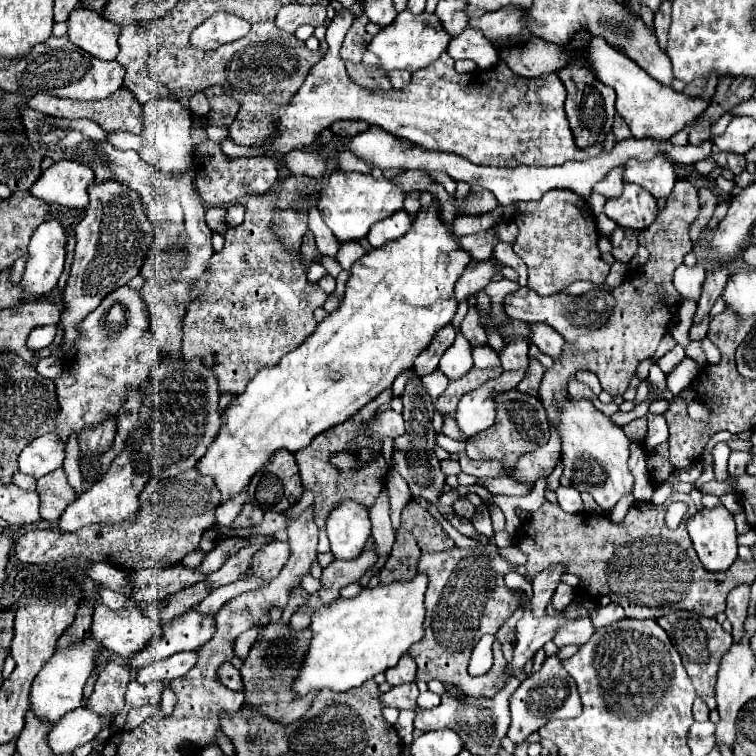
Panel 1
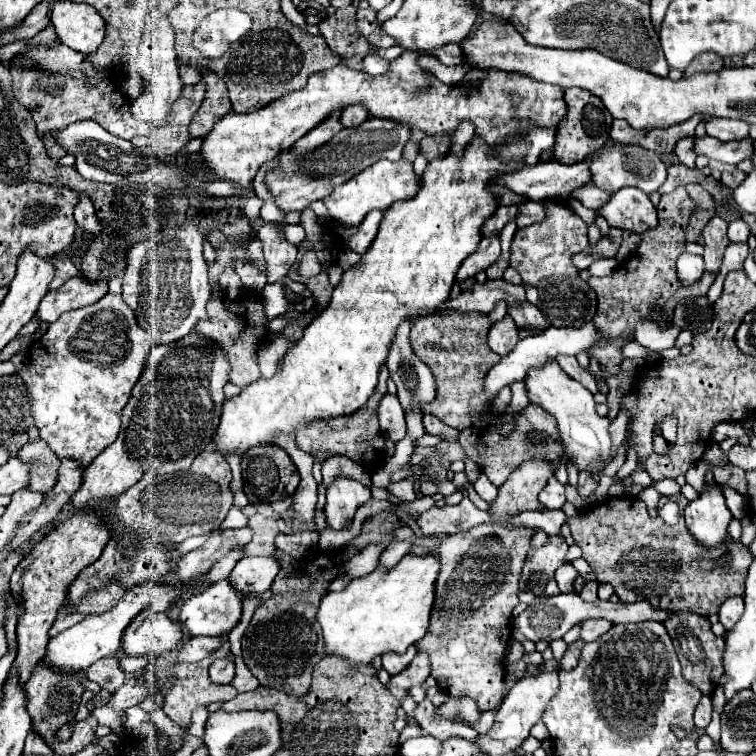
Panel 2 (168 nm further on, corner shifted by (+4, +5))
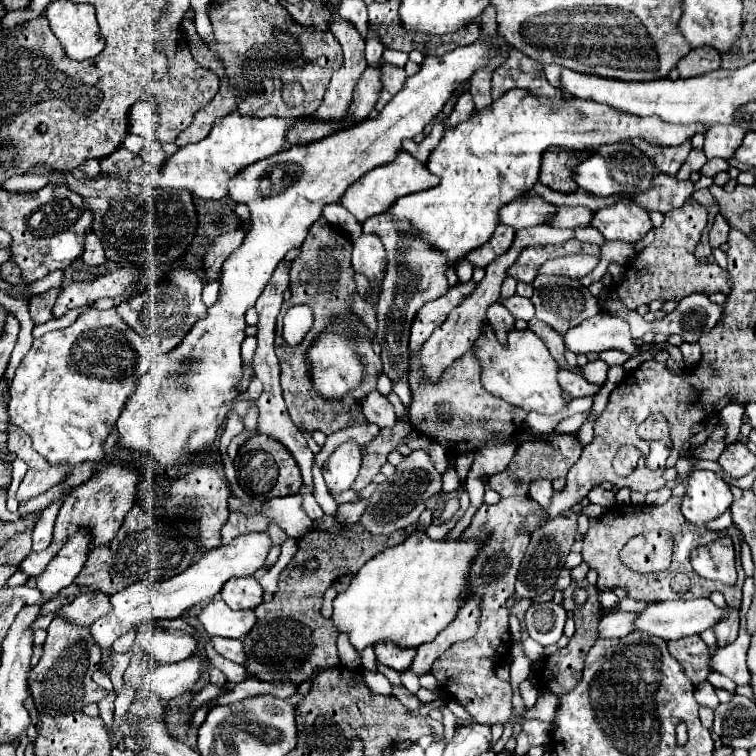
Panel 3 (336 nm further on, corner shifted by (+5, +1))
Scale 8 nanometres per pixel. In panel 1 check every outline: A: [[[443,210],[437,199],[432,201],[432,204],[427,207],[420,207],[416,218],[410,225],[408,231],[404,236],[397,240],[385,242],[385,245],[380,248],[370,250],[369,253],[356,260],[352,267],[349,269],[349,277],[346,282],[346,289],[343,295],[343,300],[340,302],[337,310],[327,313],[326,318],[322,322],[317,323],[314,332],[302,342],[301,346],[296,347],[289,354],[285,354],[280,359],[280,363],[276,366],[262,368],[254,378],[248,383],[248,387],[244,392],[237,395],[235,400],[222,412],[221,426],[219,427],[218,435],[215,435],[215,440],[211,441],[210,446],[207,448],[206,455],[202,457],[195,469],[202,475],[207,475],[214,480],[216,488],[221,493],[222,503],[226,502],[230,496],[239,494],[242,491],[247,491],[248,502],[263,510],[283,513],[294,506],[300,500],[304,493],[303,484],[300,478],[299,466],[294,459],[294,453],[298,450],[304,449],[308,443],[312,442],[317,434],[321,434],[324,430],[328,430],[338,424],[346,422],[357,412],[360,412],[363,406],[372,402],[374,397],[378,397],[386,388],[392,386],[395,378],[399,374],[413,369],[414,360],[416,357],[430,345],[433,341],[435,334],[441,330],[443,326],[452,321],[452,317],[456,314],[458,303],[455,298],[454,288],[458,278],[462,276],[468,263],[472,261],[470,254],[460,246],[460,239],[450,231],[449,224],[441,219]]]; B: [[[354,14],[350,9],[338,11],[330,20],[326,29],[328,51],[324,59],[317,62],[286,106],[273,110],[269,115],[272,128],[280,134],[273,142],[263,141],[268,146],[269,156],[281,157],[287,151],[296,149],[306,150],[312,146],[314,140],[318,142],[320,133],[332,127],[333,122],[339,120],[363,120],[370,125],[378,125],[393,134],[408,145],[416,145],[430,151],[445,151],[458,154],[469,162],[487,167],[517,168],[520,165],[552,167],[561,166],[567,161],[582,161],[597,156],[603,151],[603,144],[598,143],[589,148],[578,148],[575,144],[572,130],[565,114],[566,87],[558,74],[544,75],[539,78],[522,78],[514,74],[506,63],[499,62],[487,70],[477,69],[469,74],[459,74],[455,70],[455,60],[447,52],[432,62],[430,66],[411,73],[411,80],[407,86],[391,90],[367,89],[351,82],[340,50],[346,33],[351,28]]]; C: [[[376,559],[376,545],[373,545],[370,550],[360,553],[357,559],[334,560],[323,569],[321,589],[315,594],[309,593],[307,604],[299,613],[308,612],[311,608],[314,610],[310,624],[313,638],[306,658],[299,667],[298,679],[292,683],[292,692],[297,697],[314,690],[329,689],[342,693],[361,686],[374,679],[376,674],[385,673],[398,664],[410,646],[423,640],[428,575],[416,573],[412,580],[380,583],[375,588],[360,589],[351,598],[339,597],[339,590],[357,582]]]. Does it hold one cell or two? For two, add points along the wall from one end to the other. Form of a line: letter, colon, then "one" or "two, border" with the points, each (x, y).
A: two, border (293, 453), (286, 449), (278, 450), (250, 478), (246, 489)
B: one
C: two, border (338, 597), (326, 604), (314, 611)

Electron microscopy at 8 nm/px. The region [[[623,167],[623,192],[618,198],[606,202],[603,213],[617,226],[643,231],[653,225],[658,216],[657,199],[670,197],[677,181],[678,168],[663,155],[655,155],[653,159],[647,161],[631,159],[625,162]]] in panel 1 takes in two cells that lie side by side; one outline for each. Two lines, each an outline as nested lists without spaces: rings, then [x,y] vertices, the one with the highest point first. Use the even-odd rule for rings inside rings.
[[[663,155],[640,161],[631,159],[623,165],[623,183],[642,186],[654,198],[669,198],[677,181],[678,168]]]
[[[624,183],[622,194],[608,200],[603,213],[617,226],[643,231],[653,225],[658,216],[656,201],[642,186]]]

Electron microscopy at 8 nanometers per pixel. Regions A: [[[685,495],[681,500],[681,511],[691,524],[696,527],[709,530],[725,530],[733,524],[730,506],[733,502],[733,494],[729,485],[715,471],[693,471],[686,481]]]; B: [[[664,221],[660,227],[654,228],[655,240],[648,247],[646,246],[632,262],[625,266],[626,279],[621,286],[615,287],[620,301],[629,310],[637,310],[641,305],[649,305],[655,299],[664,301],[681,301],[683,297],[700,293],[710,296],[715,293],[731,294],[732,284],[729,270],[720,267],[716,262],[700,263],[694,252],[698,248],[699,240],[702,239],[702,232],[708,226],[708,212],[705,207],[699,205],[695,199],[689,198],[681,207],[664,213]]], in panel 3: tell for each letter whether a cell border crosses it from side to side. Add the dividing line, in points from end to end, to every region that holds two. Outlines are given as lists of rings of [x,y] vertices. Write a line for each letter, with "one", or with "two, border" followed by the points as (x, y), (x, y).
A: two, border (729, 510), (725, 510), (709, 520), (704, 525), (705, 527)
B: one

